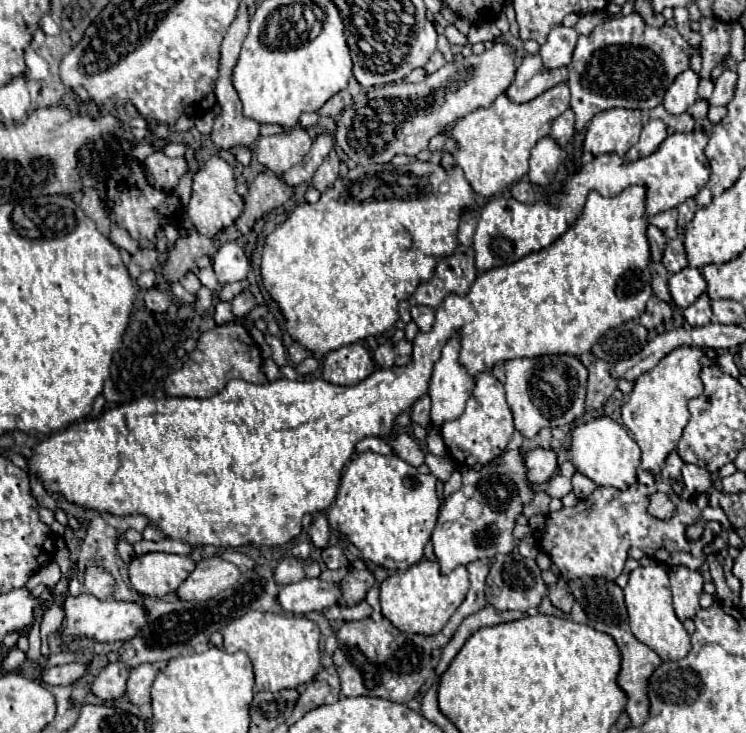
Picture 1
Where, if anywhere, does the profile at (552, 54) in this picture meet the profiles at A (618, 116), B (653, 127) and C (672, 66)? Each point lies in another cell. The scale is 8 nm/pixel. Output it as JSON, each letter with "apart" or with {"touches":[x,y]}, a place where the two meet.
{"A":"apart","B":"apart","C":{"touches":[574,50]}}

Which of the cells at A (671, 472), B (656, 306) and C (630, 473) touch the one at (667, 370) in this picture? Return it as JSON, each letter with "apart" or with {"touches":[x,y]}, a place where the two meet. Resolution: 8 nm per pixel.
{"A":{"touches":[664,462]},"B":"apart","C":{"touches":[634,441]}}

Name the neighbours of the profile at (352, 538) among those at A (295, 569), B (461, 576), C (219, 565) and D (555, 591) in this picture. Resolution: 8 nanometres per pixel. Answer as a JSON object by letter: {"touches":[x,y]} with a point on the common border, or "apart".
{"A":"apart","B":{"touches":[407,567]},"C":"apart","D":"apart"}

